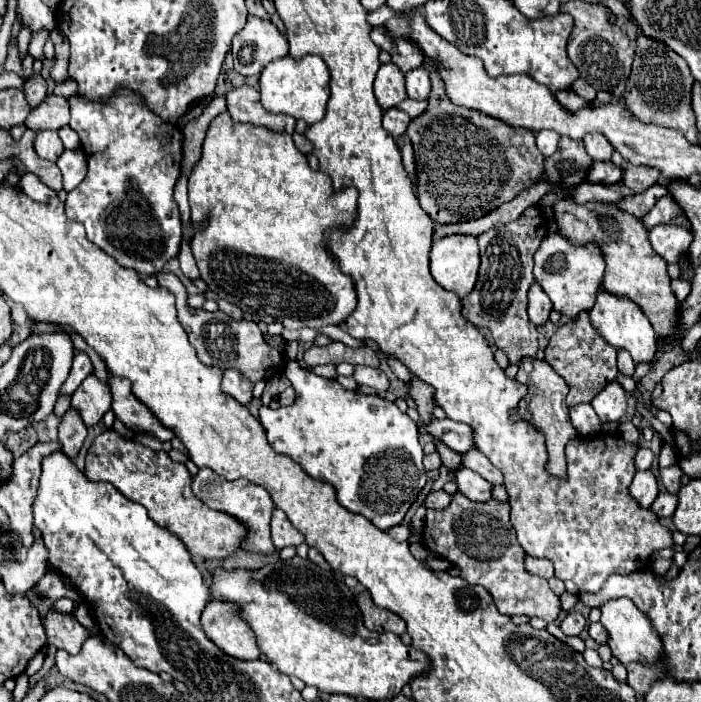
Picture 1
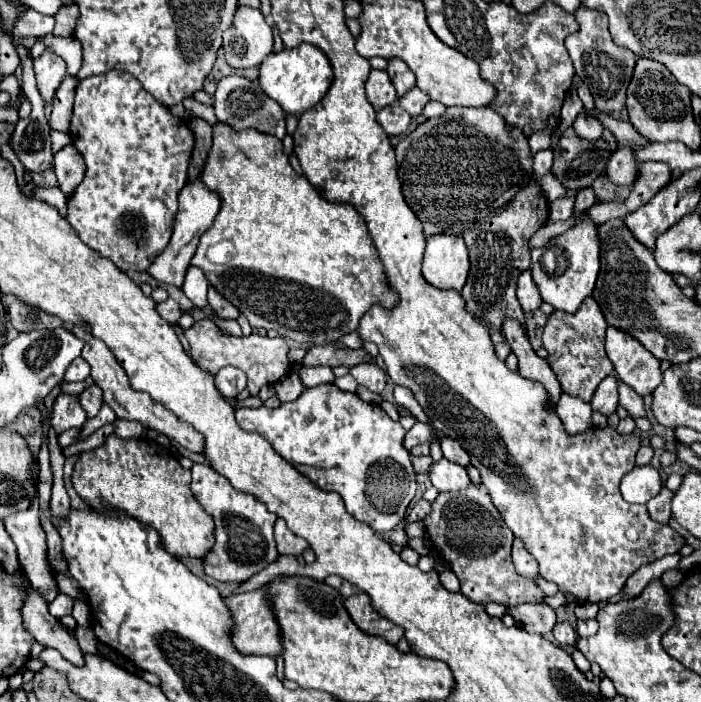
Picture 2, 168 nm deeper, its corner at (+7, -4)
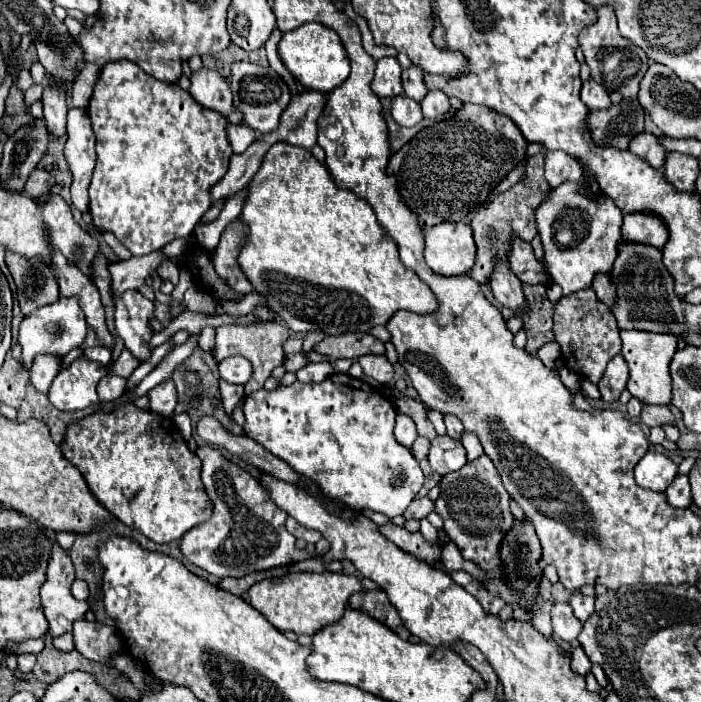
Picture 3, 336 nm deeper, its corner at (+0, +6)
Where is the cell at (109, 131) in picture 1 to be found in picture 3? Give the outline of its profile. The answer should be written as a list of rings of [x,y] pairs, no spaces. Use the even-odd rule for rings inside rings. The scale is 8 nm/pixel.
[[[128,60],[110,62],[102,68],[98,84],[96,84],[94,94],[92,94],[92,100],[88,104],[88,114],[90,114],[90,120],[92,120],[94,134],[96,134],[96,154],[98,154],[96,168],[94,168],[94,178],[92,178],[92,184],[90,184],[90,212],[92,212],[92,218],[94,218],[94,224],[112,232],[134,256],[150,254],[154,250],[160,250],[164,244],[168,244],[176,238],[190,236],[194,226],[200,222],[200,216],[210,208],[210,190],[212,190],[210,186],[214,186],[226,174],[228,160],[234,154],[230,142],[226,140],[226,120],[222,118],[222,114],[198,106],[198,102],[194,102],[190,92],[182,90],[176,84],[166,84],[166,82],[156,80],[154,76],[146,74],[142,68],[138,68],[134,62],[128,62]]]

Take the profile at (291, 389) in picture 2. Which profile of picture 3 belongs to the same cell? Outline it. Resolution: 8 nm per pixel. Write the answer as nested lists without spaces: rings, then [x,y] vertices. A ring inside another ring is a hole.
[[[324,360],[324,362],[310,362],[308,366],[304,366],[302,370],[296,372],[298,380],[300,382],[322,382],[326,380],[330,374],[334,374],[334,368],[332,368],[332,362],[330,360]]]

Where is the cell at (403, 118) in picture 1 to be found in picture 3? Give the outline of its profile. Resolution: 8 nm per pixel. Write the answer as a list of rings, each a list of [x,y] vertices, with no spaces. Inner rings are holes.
[[[396,96],[392,100],[392,118],[400,124],[400,126],[416,126],[424,116],[420,110],[420,104],[414,102],[408,96]]]

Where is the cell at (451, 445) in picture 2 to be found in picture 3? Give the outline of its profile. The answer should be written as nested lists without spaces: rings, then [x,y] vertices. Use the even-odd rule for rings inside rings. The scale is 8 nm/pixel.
[[[446,414],[446,416],[444,416],[444,424],[446,424],[446,428],[448,428],[448,436],[460,438],[464,426],[462,426],[462,422],[460,422],[458,418],[454,418],[452,414]]]

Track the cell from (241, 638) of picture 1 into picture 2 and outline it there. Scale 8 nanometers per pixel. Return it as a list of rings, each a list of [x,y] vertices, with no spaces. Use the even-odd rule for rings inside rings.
[[[263,590],[227,596],[225,604],[227,604],[227,608],[231,612],[231,618],[233,618],[231,642],[233,642],[235,650],[239,650],[241,654],[261,654],[261,656],[279,656],[281,654],[279,626],[275,624],[273,612],[267,604],[267,598],[265,598]]]

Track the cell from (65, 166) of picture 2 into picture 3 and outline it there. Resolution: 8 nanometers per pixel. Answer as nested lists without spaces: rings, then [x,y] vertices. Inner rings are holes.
[[[80,108],[68,110],[68,140],[66,140],[64,156],[74,176],[74,182],[70,188],[72,204],[80,212],[88,208],[88,186],[92,180],[94,164],[96,164],[94,142],[96,142],[96,136],[92,132],[88,112]]]

